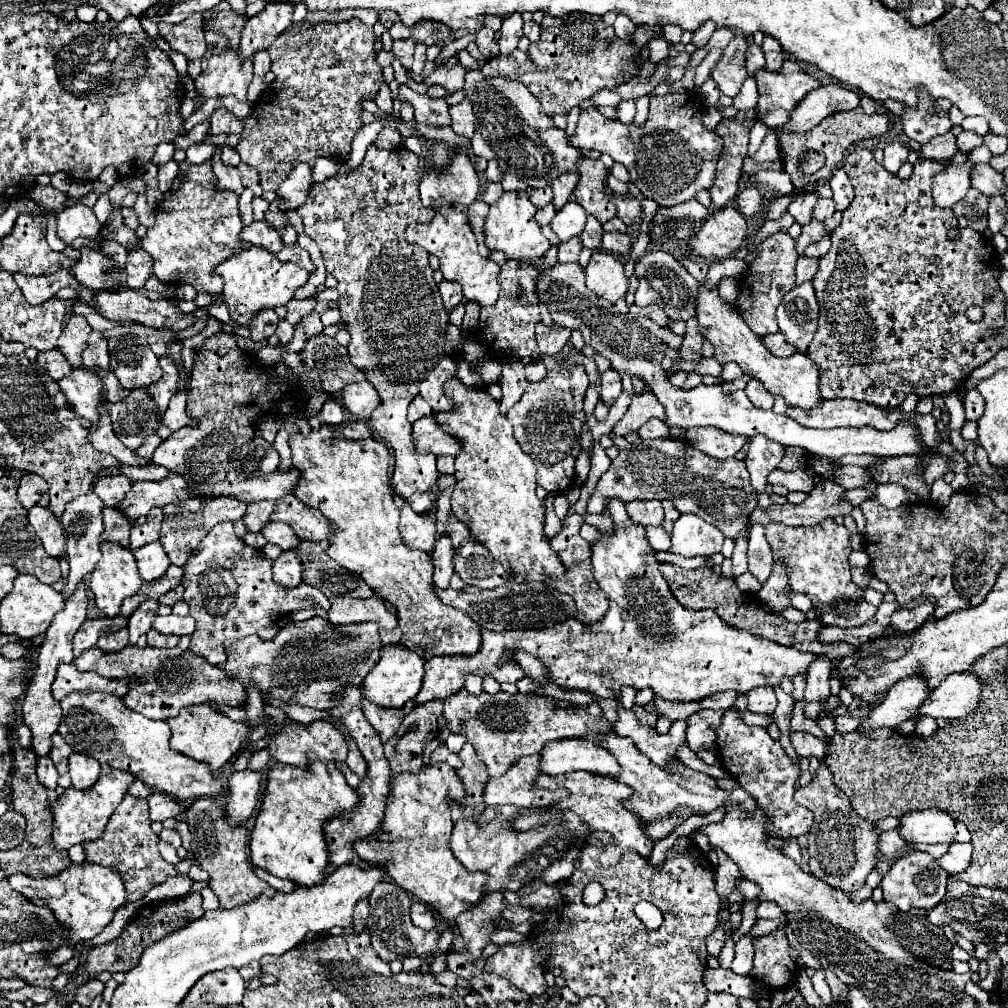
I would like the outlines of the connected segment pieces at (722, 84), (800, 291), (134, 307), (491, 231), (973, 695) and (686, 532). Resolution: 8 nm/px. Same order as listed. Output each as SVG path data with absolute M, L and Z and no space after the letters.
M737 31L733 41L725 47L721 59L717 61L717 65L711 71L711 77L715 79L715 83L719 85L721 93L735 97L747 77L747 69L745 69L745 49L749 47L747 37Z
M801 283L795 285L777 307L777 323L785 333L787 343L793 343L797 351L805 353L805 347L811 343L819 319L819 305L815 299L813 285Z
M125 289L117 293L99 291L95 293L95 301L99 305L99 313L113 321L133 321L153 329L171 329L181 331L189 327L189 321L195 323L195 313L181 313L181 309L167 299L151 301L141 291Z
M511 191L503 193L503 197L491 205L489 219L485 219L485 245L489 249L503 251L505 257L525 261L525 263L543 263L545 253L549 251L551 243L541 233L539 223L535 221L535 205L529 201L529 193L525 191Z
M971 671L953 673L931 691L927 703L919 709L919 715L931 715L935 719L961 719L979 709L983 685L985 683L981 683L981 679Z
M681 515L671 533L671 551L683 557L713 555L723 545L723 533L699 515Z

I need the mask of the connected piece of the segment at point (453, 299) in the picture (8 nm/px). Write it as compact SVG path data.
M441 281L441 283L439 283L439 293L441 293L441 299L443 299L443 305L445 305L445 311L447 311L447 313L449 313L457 303L461 303L461 299L463 299L461 285L455 283L455 281Z

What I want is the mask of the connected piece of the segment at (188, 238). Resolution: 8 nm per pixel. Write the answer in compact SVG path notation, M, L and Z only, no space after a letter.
M209 161L201 165L179 163L185 173L185 181L173 193L171 199L157 205L157 221L141 239L141 247L153 257L153 275L163 283L193 285L197 293L219 295L223 291L223 279L215 275L215 267L229 255L249 249L251 245L239 237L243 229L237 193L217 187L217 177L213 175Z

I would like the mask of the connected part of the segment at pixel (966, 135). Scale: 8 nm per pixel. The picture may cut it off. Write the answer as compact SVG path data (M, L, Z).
M963 131L963 133L957 137L957 147L959 147L959 151L963 151L963 153L969 153L973 147L977 147L977 145L981 145L981 143L983 143L983 137L977 135L977 133L973 133L973 131Z

